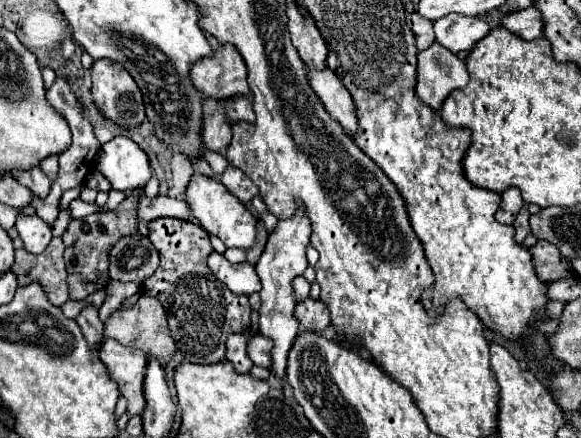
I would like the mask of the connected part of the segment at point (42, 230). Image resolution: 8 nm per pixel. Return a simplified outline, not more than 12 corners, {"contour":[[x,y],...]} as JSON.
{"contour":[[18,215],[24,249],[42,253],[52,239],[38,215]]}

